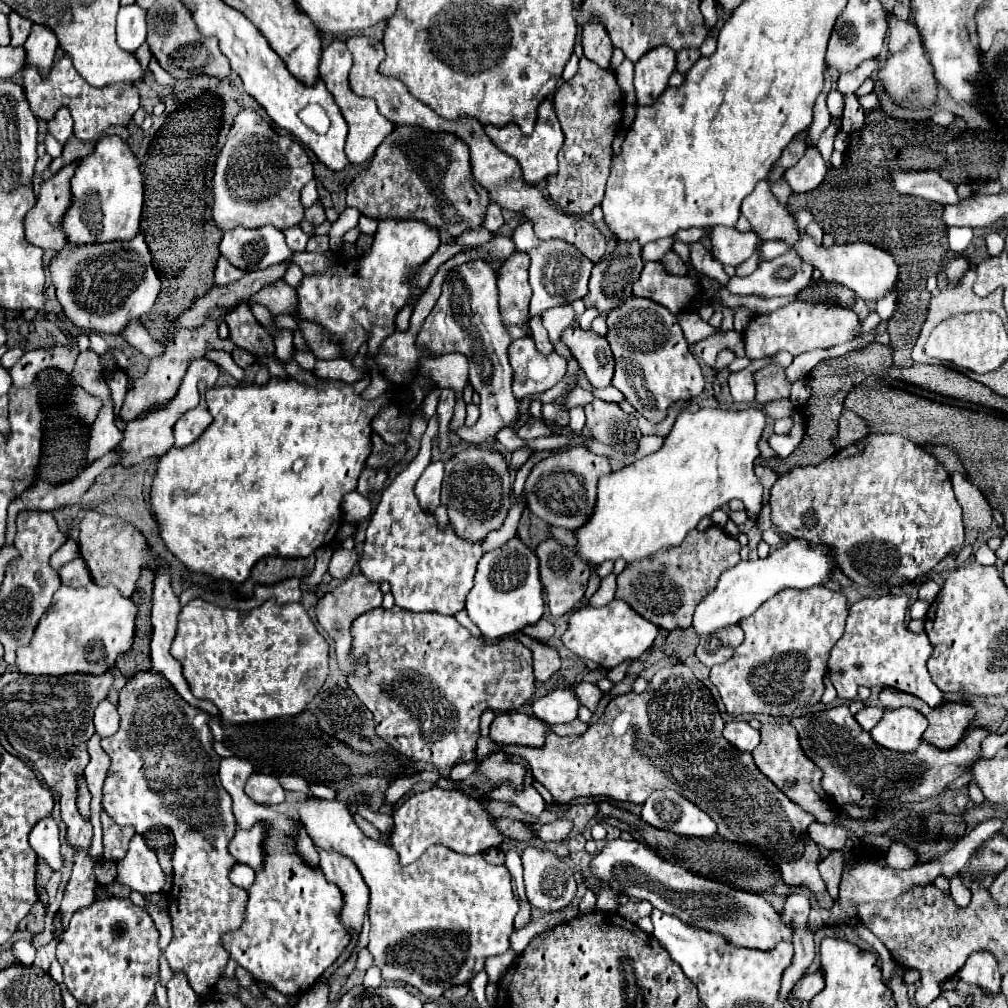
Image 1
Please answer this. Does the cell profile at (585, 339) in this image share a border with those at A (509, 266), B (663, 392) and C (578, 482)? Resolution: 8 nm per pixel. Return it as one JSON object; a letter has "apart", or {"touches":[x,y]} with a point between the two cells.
{"A":"apart","B":{"touches":[614,358]},"C":"apart"}

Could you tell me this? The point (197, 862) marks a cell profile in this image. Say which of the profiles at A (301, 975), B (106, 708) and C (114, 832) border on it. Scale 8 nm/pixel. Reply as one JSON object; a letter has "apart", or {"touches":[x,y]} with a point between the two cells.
{"A":{"touches":[236,929]},"B":{"touches":[119,723]},"C":{"touches":[116,822]}}

